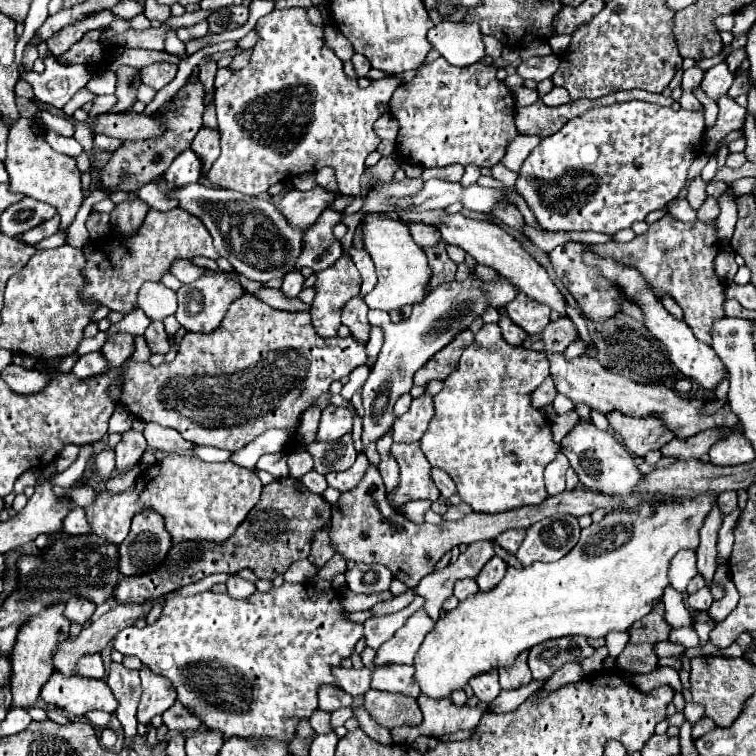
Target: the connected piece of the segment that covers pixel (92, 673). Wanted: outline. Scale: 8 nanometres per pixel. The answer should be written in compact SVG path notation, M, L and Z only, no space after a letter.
M99 654L93 656L85 656L77 662L77 674L85 676L85 678L103 678L105 676L105 666Z

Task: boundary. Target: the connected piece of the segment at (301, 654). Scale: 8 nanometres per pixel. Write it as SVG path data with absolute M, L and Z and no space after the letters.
M283 582L279 588L255 592L243 600L211 590L189 598L169 598L155 624L121 630L113 638L113 646L123 656L137 656L153 674L165 676L173 684L177 700L209 730L219 730L223 740L237 736L247 740L275 738L289 742L295 738L297 724L309 720L317 710L319 686L337 686L331 668L339 668L341 660L353 654L361 638L363 624L345 618L337 590L317 590L311 584Z

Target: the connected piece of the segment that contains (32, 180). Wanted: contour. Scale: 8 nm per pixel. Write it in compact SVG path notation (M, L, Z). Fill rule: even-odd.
M19 118L13 124L13 128L9 130L5 168L9 172L9 190L13 190L15 194L31 196L35 200L55 206L61 216L59 230L67 230L67 226L73 222L73 218L83 202L79 170L77 170L73 158L55 152L45 142L43 126L39 126L33 118Z

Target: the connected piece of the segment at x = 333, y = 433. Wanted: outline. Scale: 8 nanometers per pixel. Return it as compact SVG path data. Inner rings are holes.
M327 406L319 421L319 434L317 441L337 440L353 430L353 410L351 408L337 408Z

